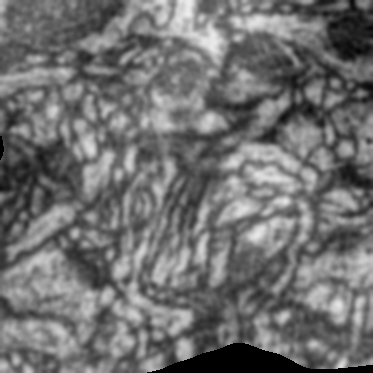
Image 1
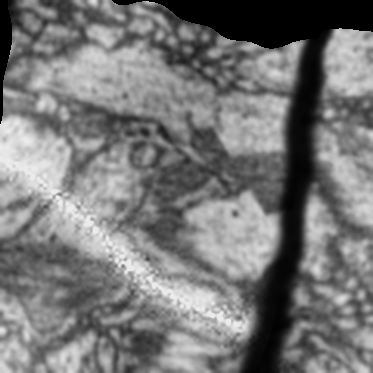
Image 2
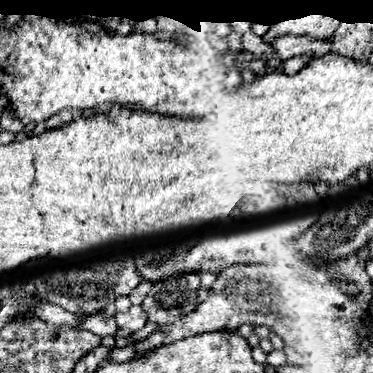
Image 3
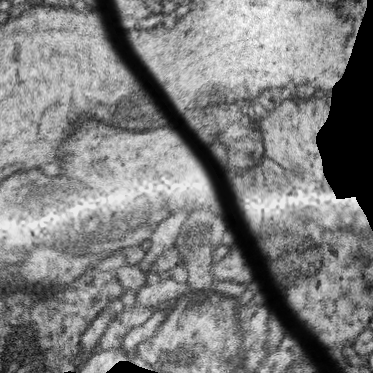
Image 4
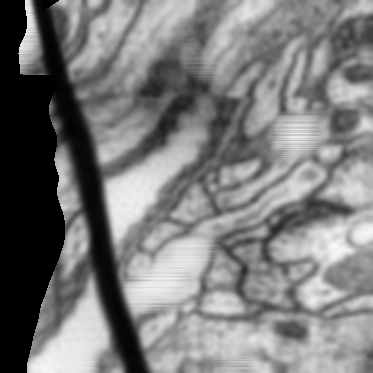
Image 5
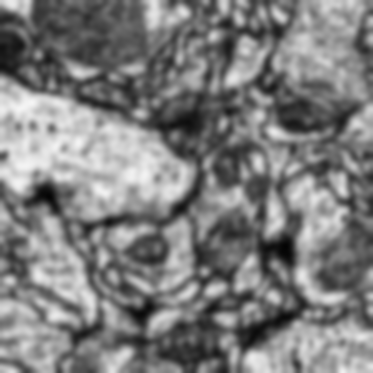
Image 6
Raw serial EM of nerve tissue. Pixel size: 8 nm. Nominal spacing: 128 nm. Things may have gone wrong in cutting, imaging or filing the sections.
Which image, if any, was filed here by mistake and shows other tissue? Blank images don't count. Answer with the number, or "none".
5

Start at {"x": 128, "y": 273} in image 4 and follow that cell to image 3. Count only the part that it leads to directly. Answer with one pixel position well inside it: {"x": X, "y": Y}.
{"x": 102, "y": 325}

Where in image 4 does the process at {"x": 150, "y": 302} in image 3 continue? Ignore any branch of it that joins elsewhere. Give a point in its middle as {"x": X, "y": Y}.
{"x": 202, "y": 234}

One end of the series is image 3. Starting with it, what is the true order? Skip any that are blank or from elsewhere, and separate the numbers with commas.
3, 4, 2, 6, 1

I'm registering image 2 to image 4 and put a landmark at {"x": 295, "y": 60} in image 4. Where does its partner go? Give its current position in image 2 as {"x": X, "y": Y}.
{"x": 64, "y": 87}

